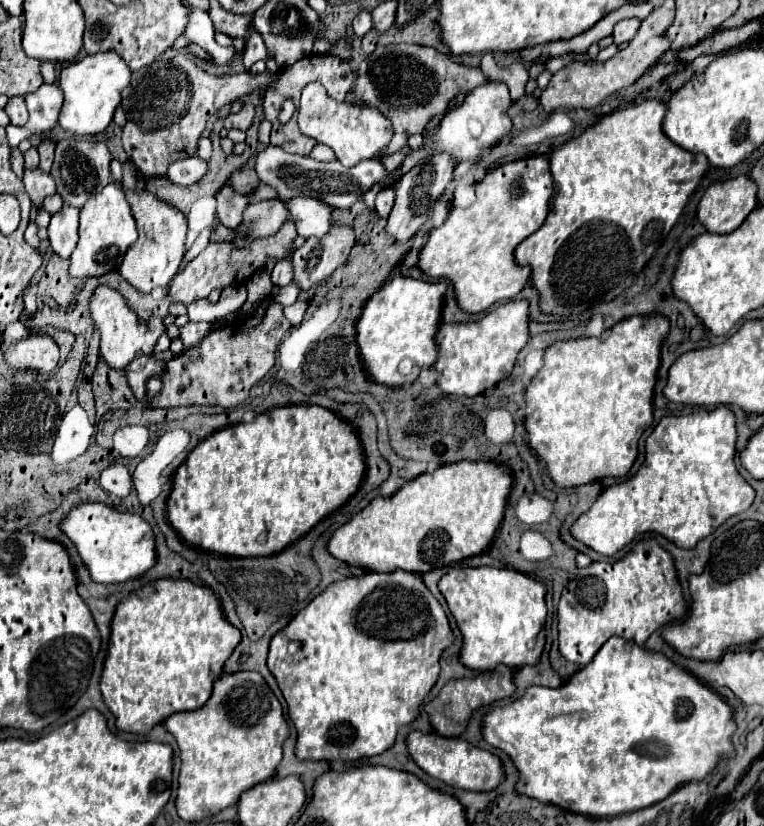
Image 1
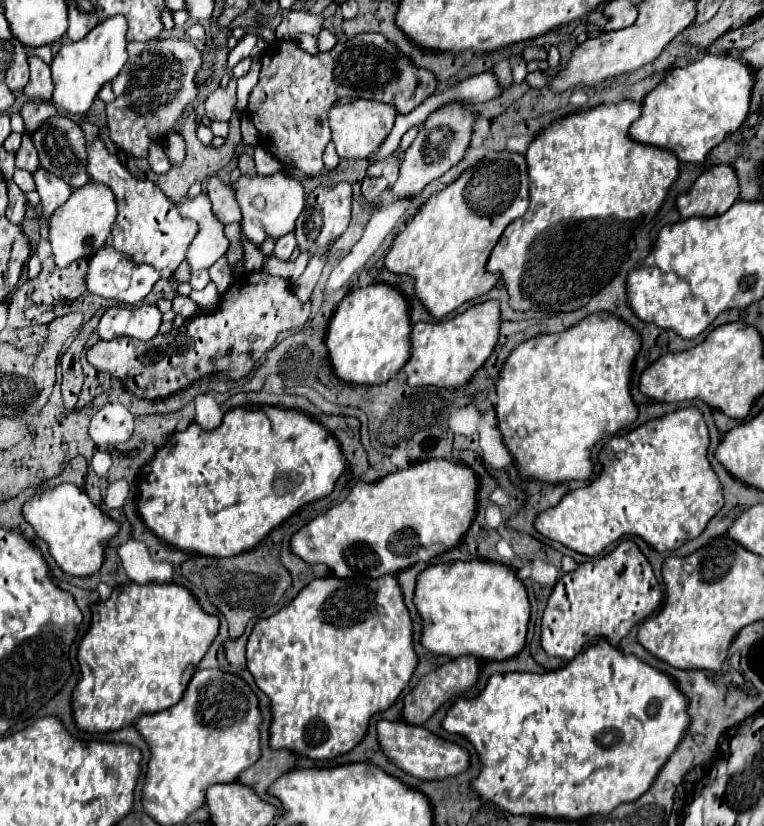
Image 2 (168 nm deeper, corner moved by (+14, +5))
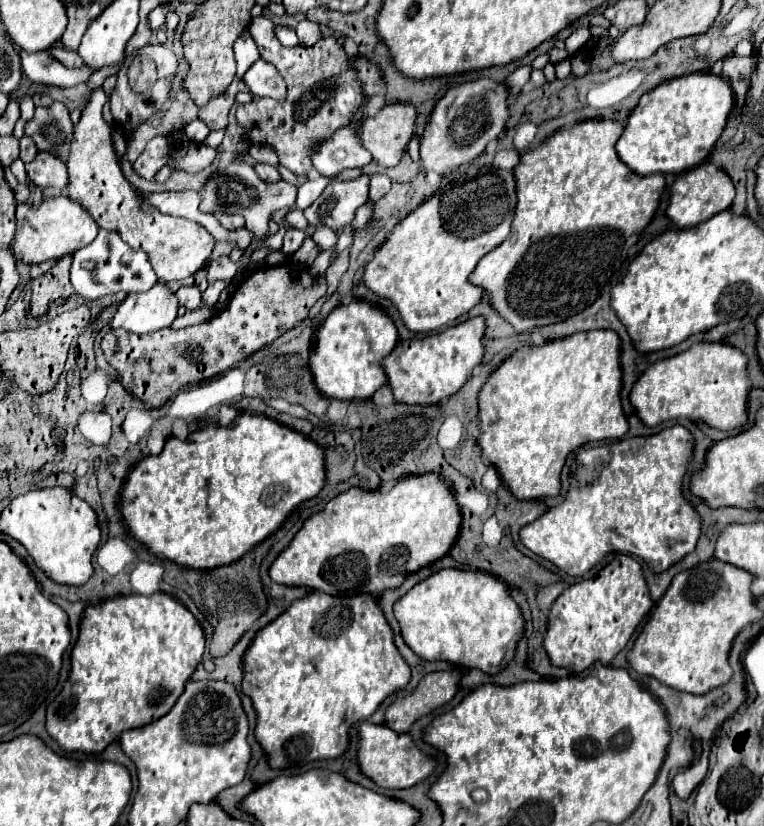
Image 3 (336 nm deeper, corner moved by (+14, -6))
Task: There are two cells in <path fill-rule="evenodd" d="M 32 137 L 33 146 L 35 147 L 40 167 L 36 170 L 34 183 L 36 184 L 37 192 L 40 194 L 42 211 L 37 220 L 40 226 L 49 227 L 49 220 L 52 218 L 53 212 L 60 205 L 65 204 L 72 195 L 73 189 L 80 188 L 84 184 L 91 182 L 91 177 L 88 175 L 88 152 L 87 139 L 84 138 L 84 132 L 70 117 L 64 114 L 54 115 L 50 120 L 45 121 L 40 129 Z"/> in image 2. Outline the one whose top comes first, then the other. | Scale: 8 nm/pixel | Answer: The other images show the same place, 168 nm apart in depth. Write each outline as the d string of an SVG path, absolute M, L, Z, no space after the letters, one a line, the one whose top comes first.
M64 114L54 115L50 120L45 121L40 129L32 137L33 146L35 147L40 167L46 172L59 176L68 184L70 188L77 189L84 184L91 182L91 177L88 175L88 152L87 139L84 138L84 132L70 117Z
M38 167L33 177L42 205L42 211L37 220L40 226L48 228L53 212L60 208L60 205L65 204L65 200L72 195L73 188L65 184L59 176L46 172L42 167Z

